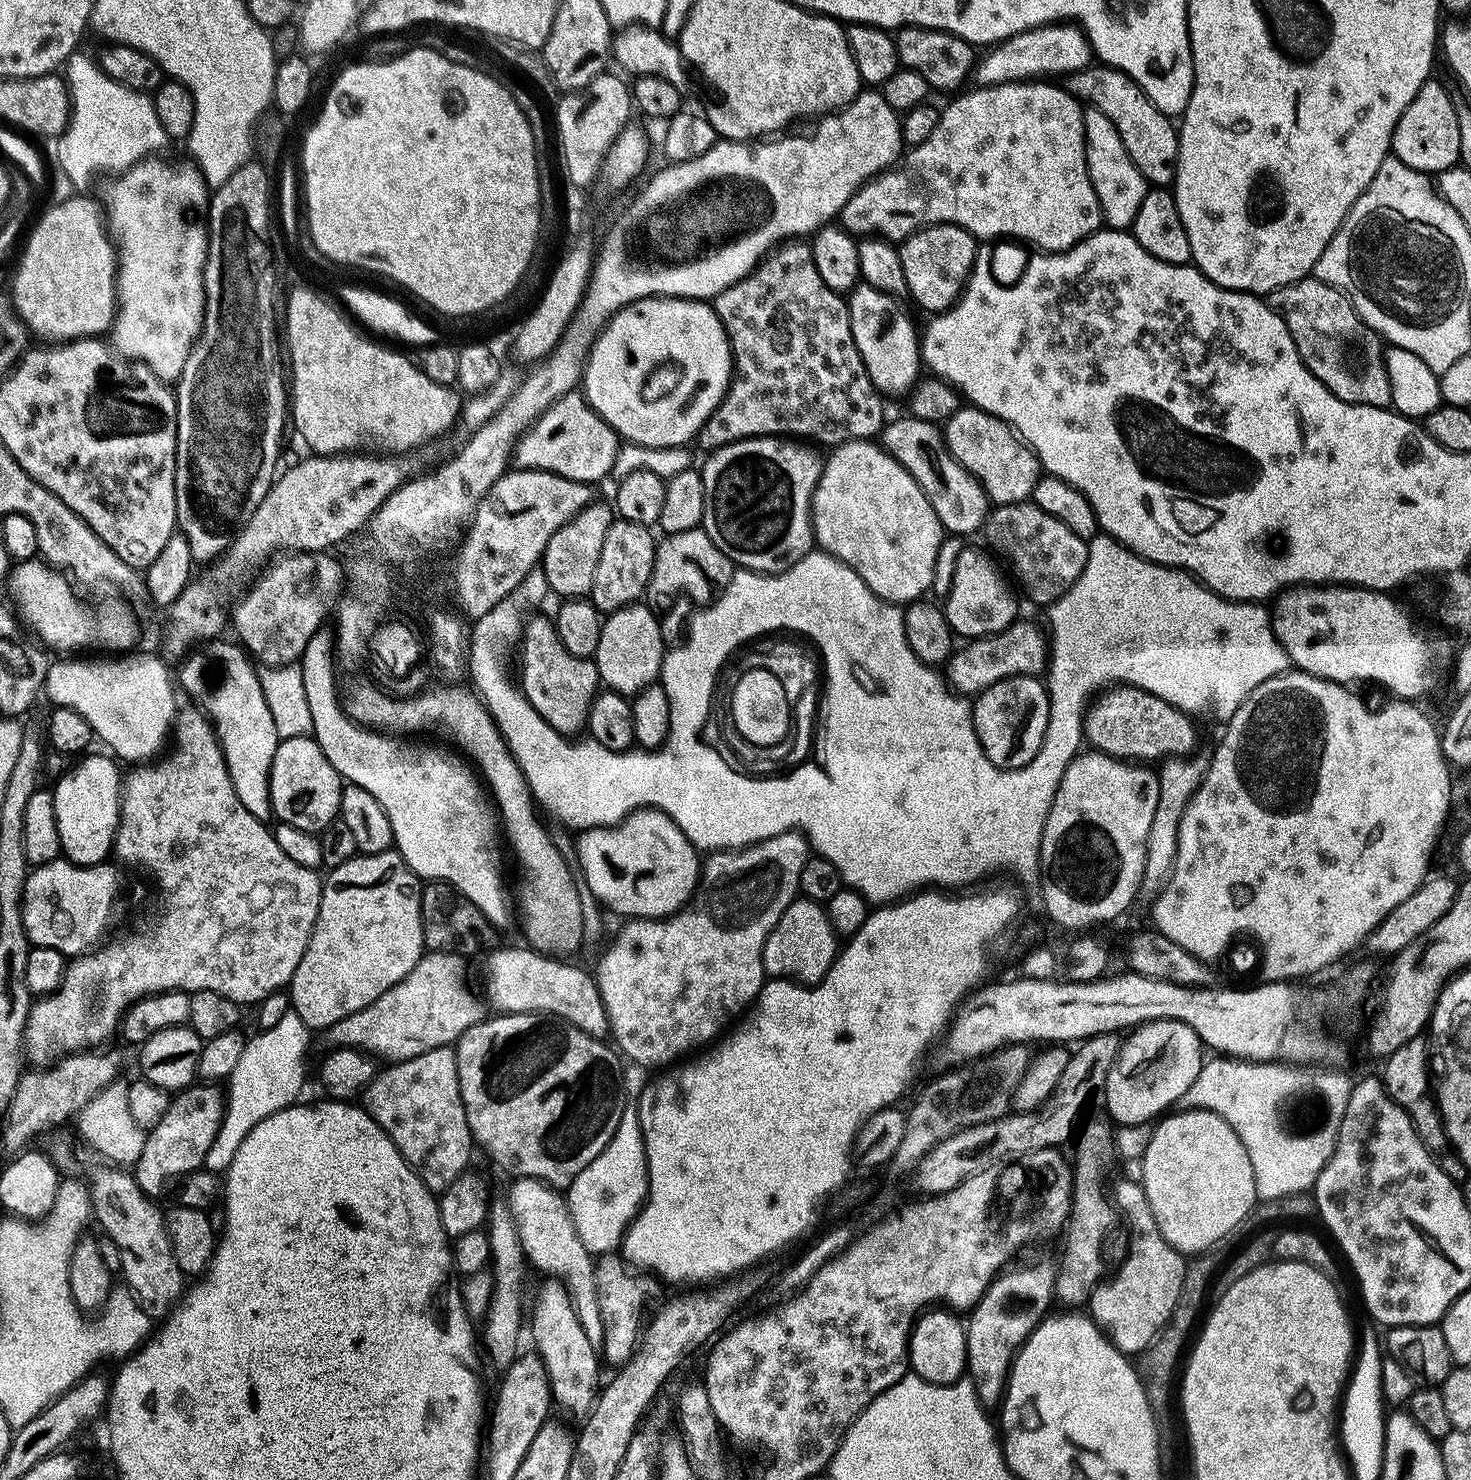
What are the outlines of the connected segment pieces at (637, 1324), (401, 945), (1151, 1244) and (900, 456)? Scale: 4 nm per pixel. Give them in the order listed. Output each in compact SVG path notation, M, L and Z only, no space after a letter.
M611 1254L599 1257L596 1266L596 1295L602 1310L604 1327L602 1356L607 1363L609 1360L616 1370L624 1368L632 1361L646 1328L644 1311L648 1308L648 1284L643 1279L647 1280L643 1275L633 1271L623 1255Z
M393 850L383 852L377 856L359 855L356 859L346 862L346 866L338 866L331 869L327 875L324 880L324 893L320 903L320 913L316 919L316 925L312 931L308 949L290 985L293 1008L291 1011L298 1018L302 1018L302 1022L306 1022L306 1026L313 1030L333 1028L338 1022L342 1022L346 1018L350 1018L354 1014L374 1006L374 1002L378 1002L378 998L382 998L382 994L394 990L394 986L398 986L398 982L402 982L407 978L414 970L414 966L418 966L418 962L424 959L426 955L424 935L422 934L422 898L424 897L424 888L422 887L420 877L410 870L410 866L400 857L399 852Z
M1120 1180L1116 1186L1114 1184L1110 1196L1123 1223L1125 1220L1129 1230L1132 1231L1132 1237L1128 1240L1129 1256L1128 1261L1121 1266L1120 1273L1112 1281L1109 1279L1092 1291L1090 1316L1122 1355L1136 1358L1153 1342L1160 1339L1161 1330L1170 1322L1178 1306L1178 1298L1182 1298L1182 1286L1186 1282L1188 1264L1185 1253L1179 1252L1174 1246L1170 1246L1170 1242L1166 1242L1166 1238L1162 1238L1162 1230L1158 1230L1158 1222L1154 1218L1154 1210L1150 1210L1150 1198L1143 1183L1136 1181L1135 1184L1132 1180Z
M905 416L885 427L880 444L918 482L947 533L969 538L987 525L992 506L984 487L953 458L937 425Z

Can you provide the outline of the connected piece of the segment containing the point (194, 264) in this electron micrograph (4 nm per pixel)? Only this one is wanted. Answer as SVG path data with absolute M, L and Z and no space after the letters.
M144 159L111 179L102 195L118 259L119 306L110 343L120 355L154 370L160 380L176 382L204 328L208 230L202 217L210 206L210 189L195 163L173 165L162 159Z

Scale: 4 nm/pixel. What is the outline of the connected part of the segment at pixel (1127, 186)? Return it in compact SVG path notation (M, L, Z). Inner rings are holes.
M1089 107L1084 114L1084 141L1086 142L1086 162L1090 170L1090 182L1094 184L1094 194L1098 194L1098 202L1104 211L1104 222L1112 230L1131 229L1132 223L1138 218L1138 210L1142 210L1142 202L1146 202L1150 185L1148 179L1134 166L1130 154L1126 154L1126 145L1122 143L1122 134L1114 130L1114 122L1106 118L1098 109Z

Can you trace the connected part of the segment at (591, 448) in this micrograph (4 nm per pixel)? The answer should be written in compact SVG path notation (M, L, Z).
M577 390L556 401L521 437L514 462L523 471L554 473L570 481L596 486L611 477L621 447L622 438Z

